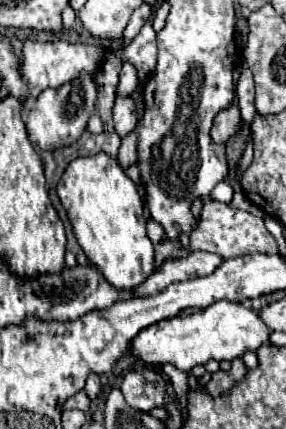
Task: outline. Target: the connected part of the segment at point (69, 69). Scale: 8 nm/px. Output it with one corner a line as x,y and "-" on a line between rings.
26,40
22,46
22,78
30,88
30,94
36,98
46,88
62,86
80,76
82,70
96,72
104,58
104,50
92,44
68,44
64,40
58,42
34,42

